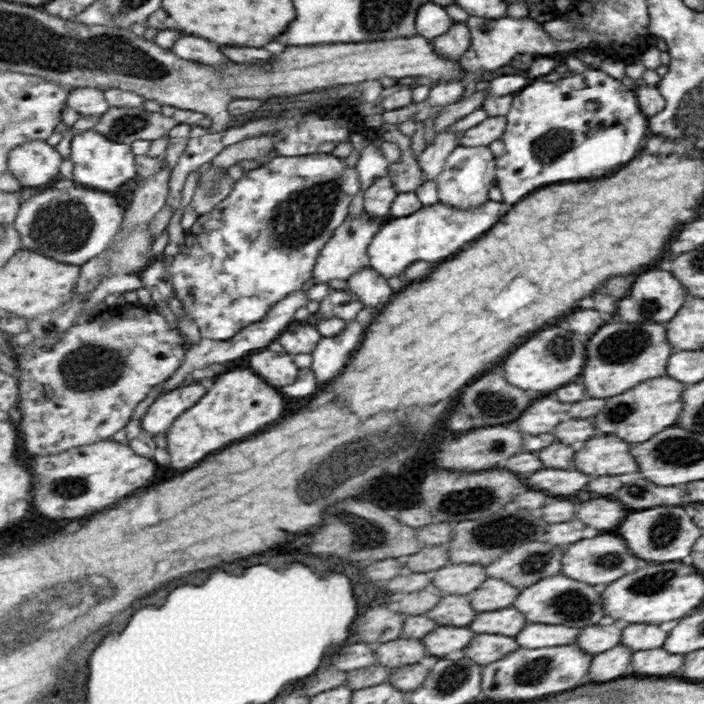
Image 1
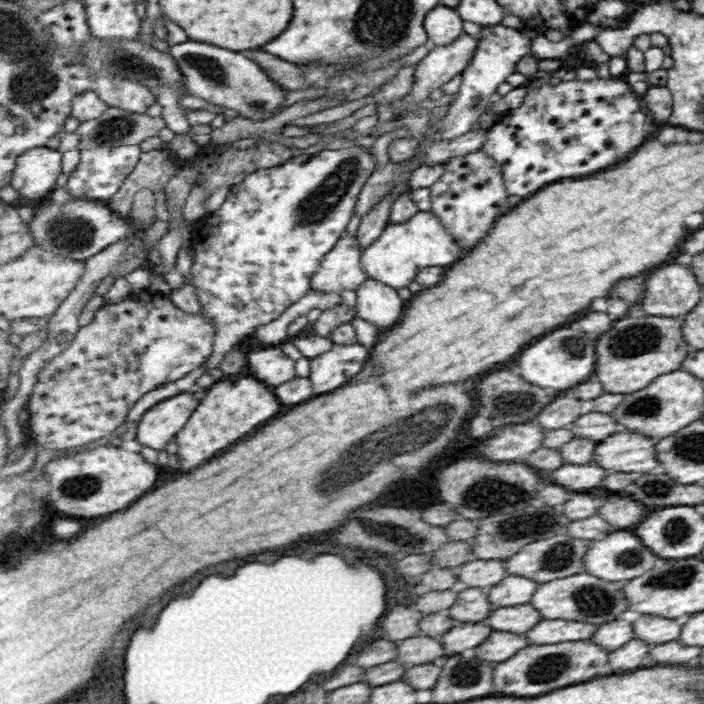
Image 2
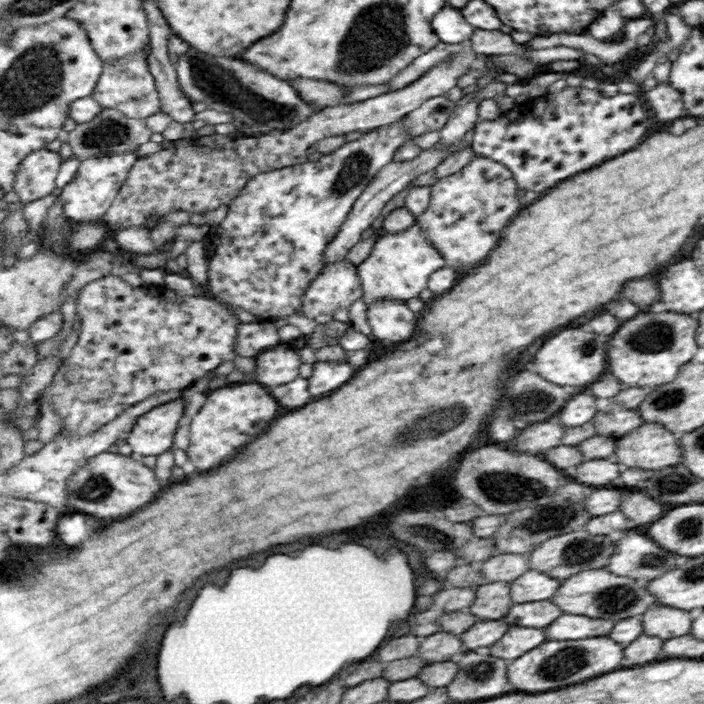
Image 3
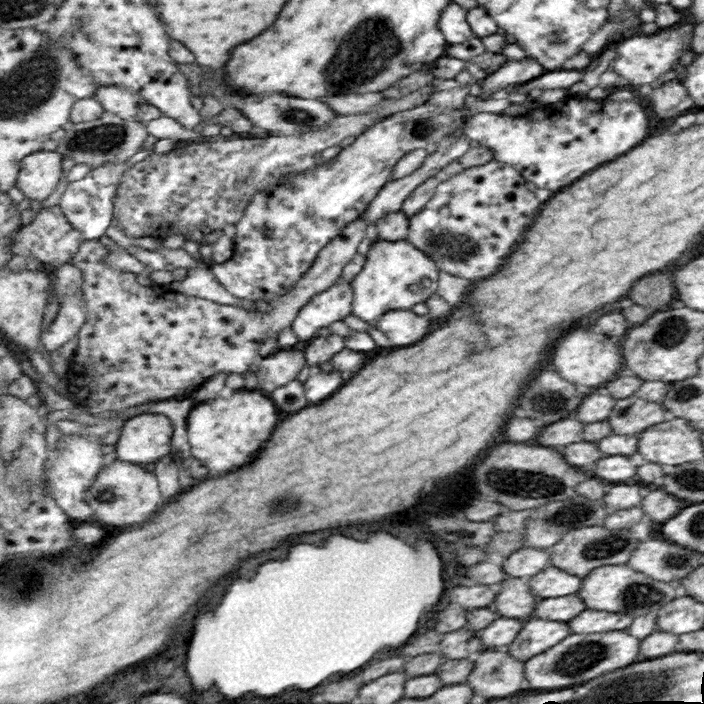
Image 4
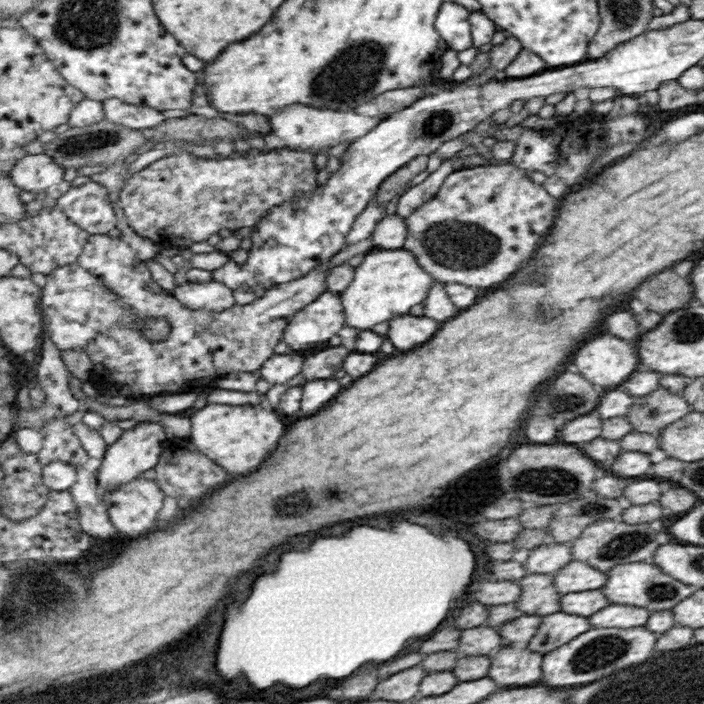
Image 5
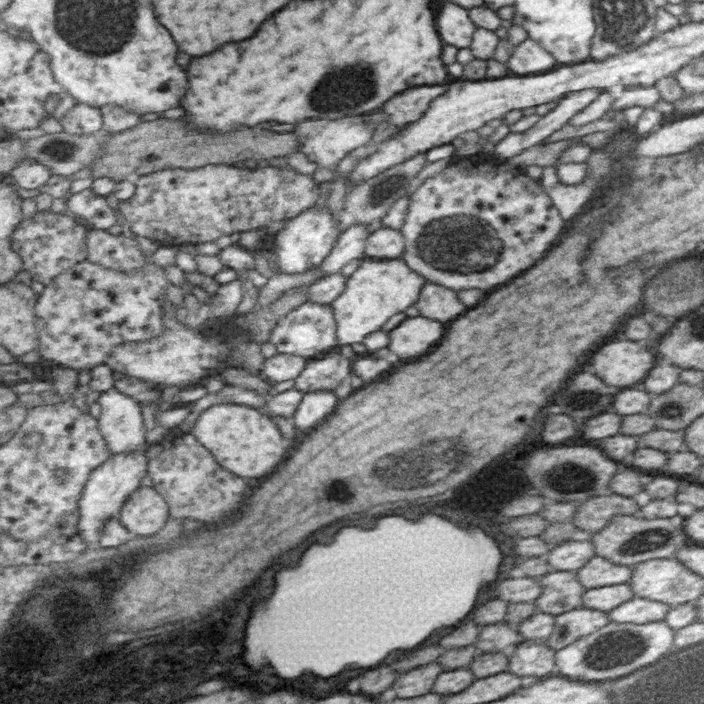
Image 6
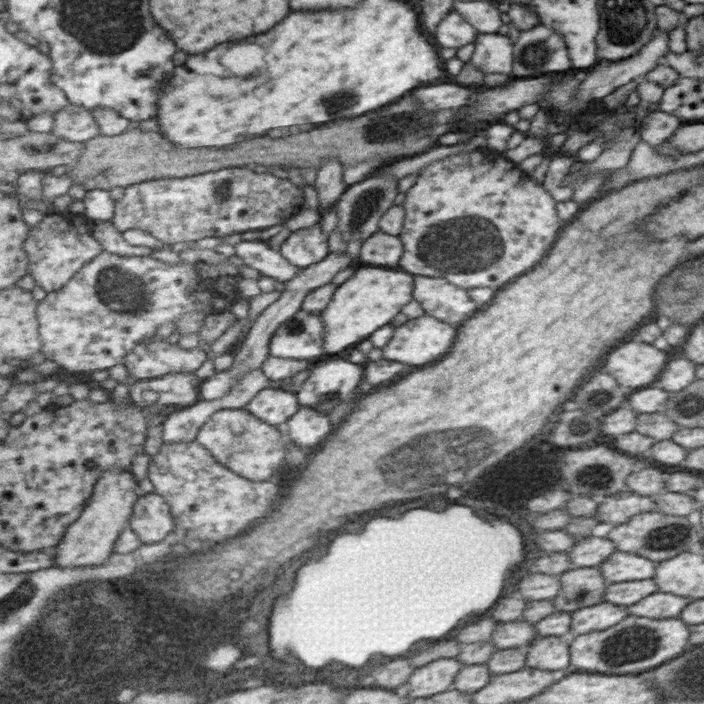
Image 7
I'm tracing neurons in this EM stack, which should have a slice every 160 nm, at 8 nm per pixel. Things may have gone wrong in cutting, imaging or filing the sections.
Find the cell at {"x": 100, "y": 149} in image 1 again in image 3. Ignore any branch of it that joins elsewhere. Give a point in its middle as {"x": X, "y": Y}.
{"x": 97, "y": 182}

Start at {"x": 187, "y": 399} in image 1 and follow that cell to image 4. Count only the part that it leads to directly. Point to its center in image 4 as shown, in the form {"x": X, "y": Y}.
{"x": 146, "y": 439}

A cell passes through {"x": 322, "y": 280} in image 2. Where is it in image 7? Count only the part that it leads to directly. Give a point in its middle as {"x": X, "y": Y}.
{"x": 303, "y": 337}

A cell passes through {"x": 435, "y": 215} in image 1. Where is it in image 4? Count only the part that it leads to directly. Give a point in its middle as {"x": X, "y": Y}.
{"x": 396, "y": 276}

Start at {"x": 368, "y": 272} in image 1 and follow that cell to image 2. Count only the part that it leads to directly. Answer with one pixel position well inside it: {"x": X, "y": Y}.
{"x": 379, "y": 303}

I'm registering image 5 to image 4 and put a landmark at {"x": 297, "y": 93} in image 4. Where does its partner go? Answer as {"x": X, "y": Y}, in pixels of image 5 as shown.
{"x": 297, "y": 93}

